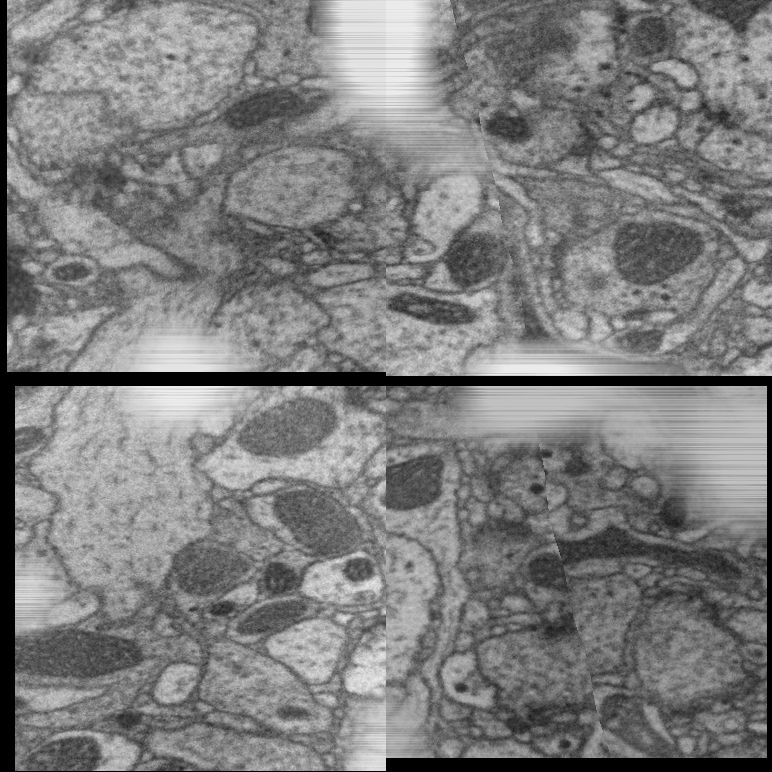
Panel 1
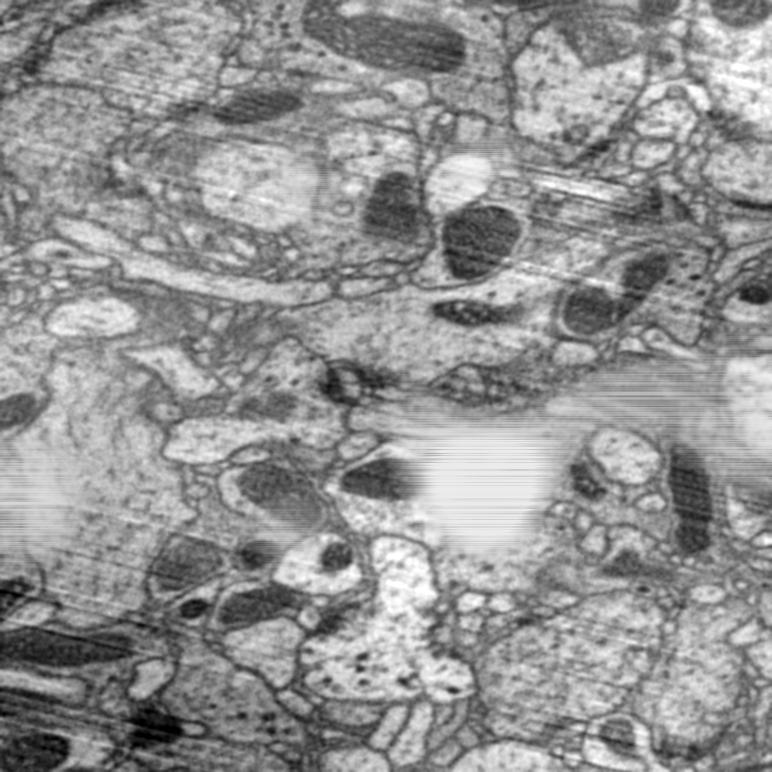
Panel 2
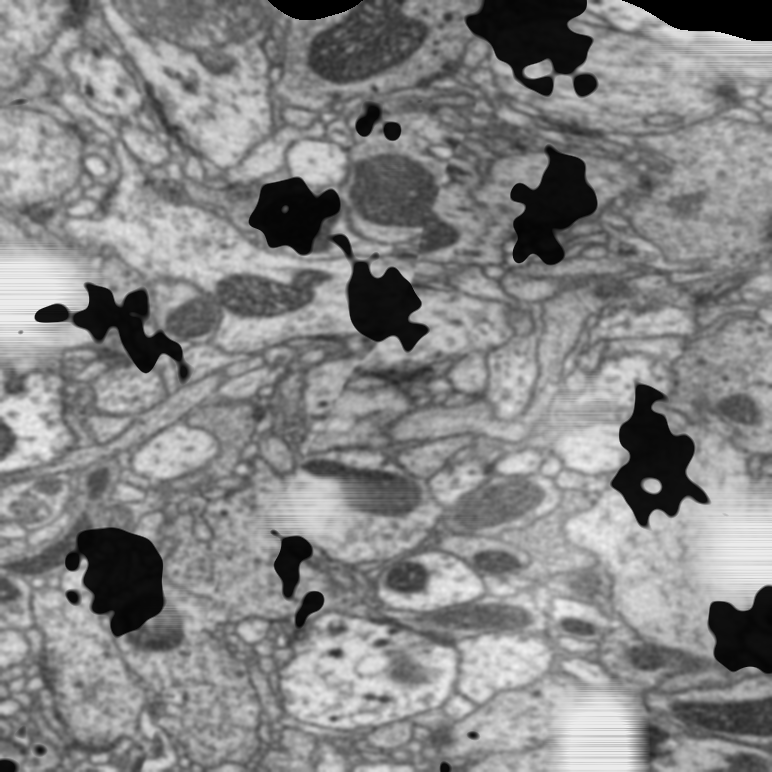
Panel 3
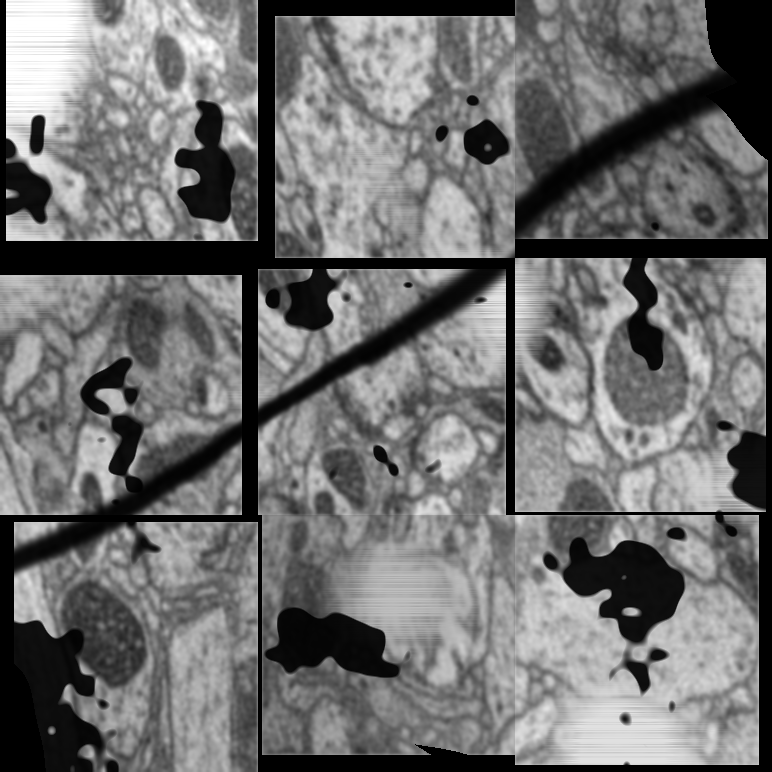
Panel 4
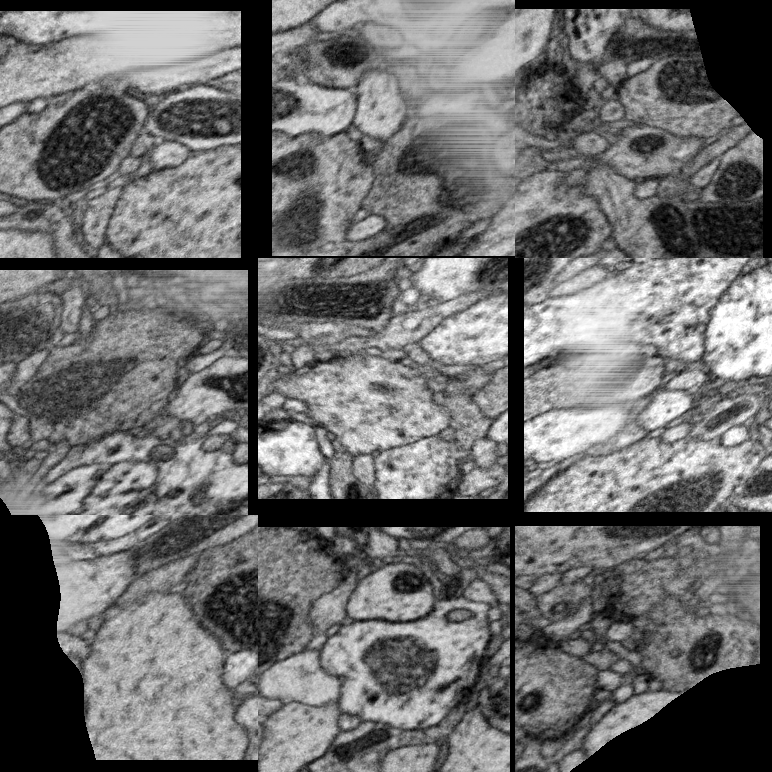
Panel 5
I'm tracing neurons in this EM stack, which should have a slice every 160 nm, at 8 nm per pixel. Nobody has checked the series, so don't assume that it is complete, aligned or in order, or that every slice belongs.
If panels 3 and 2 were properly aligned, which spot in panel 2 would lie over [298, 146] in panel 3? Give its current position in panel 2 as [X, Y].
[478, 148]

